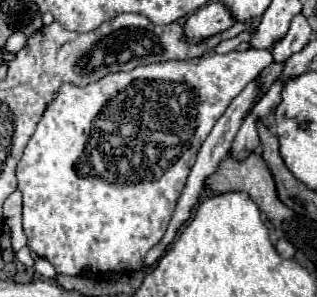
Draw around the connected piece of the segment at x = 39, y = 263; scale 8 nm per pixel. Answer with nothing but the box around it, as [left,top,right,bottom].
[32,256,56,280]

